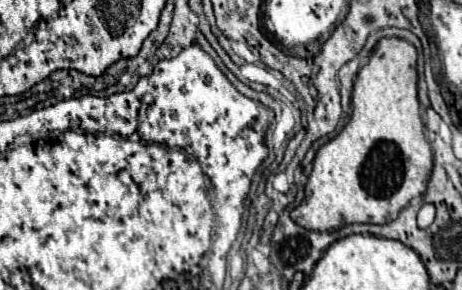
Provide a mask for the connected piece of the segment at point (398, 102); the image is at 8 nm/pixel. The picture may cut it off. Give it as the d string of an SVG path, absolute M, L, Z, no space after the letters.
M382 39L370 63L360 69L352 91L352 117L348 125L316 151L314 169L306 183L306 197L290 217L304 229L310 231L334 231L344 223L390 223L410 203L410 199L424 195L430 171L432 171L432 149L424 137L424 123L420 117L418 101L418 71L416 71L416 47L404 39Z

